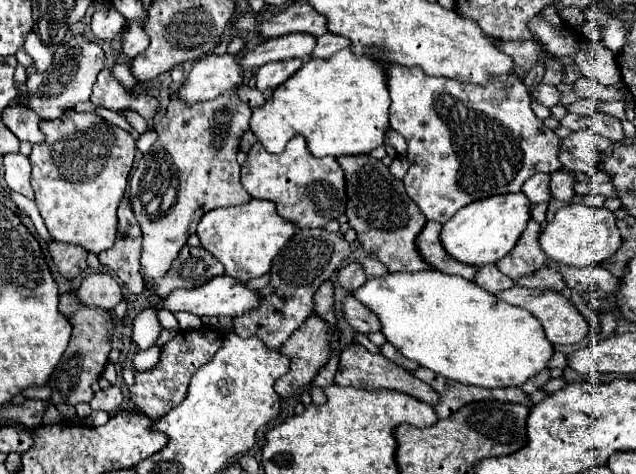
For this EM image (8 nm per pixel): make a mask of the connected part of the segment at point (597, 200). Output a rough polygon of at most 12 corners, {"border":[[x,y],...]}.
{"border":[[600,194],[574,196],[572,204],[604,206],[606,198]]}

